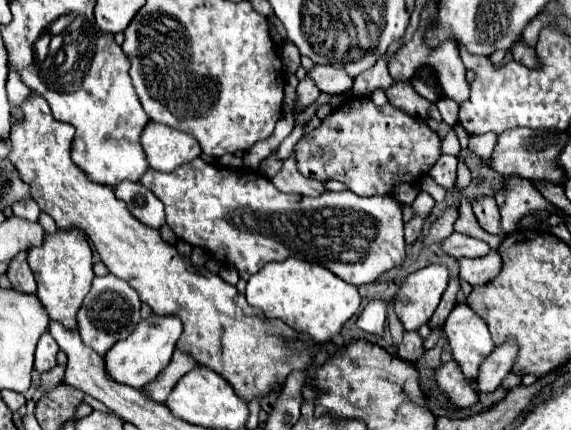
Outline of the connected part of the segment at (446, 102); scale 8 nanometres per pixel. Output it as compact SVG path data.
M440 97L438 99L438 109L440 109L440 115L446 123L456 123L458 121L458 103L454 99L448 99L448 97Z

